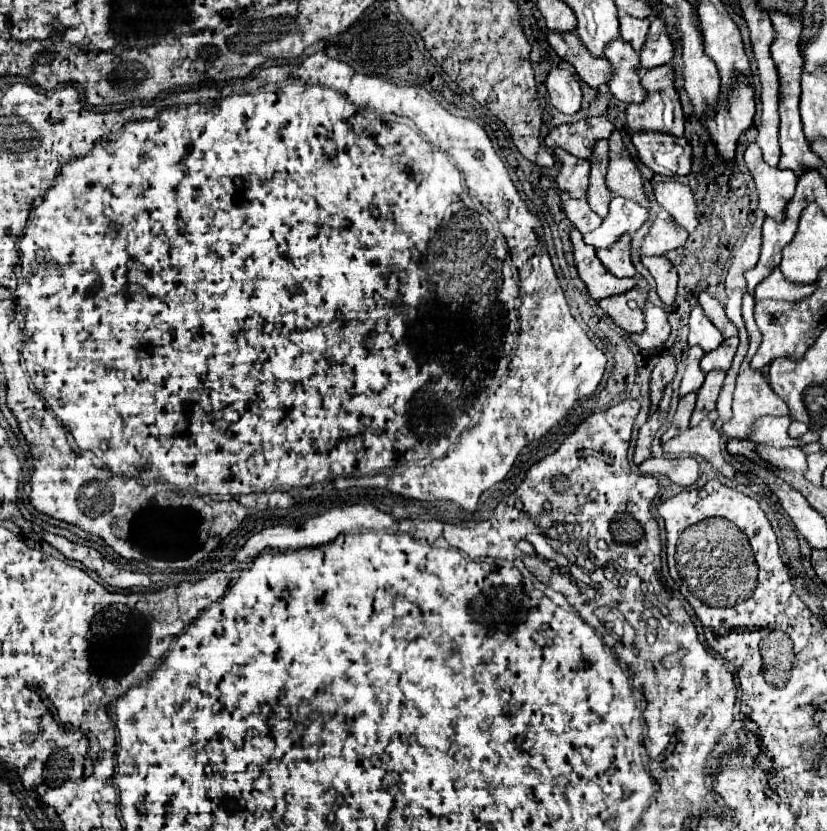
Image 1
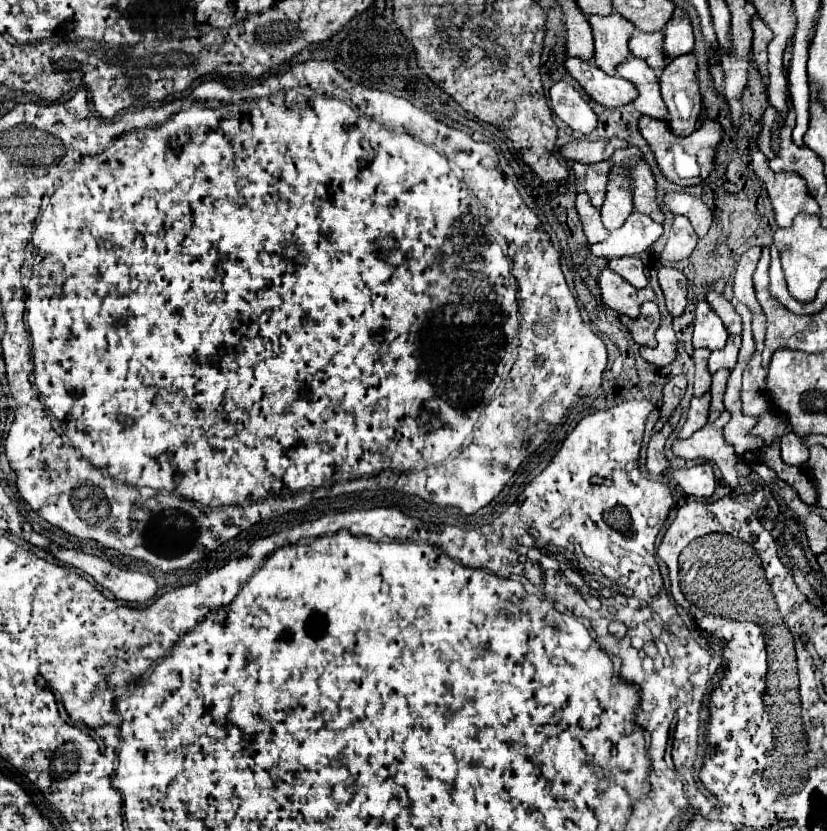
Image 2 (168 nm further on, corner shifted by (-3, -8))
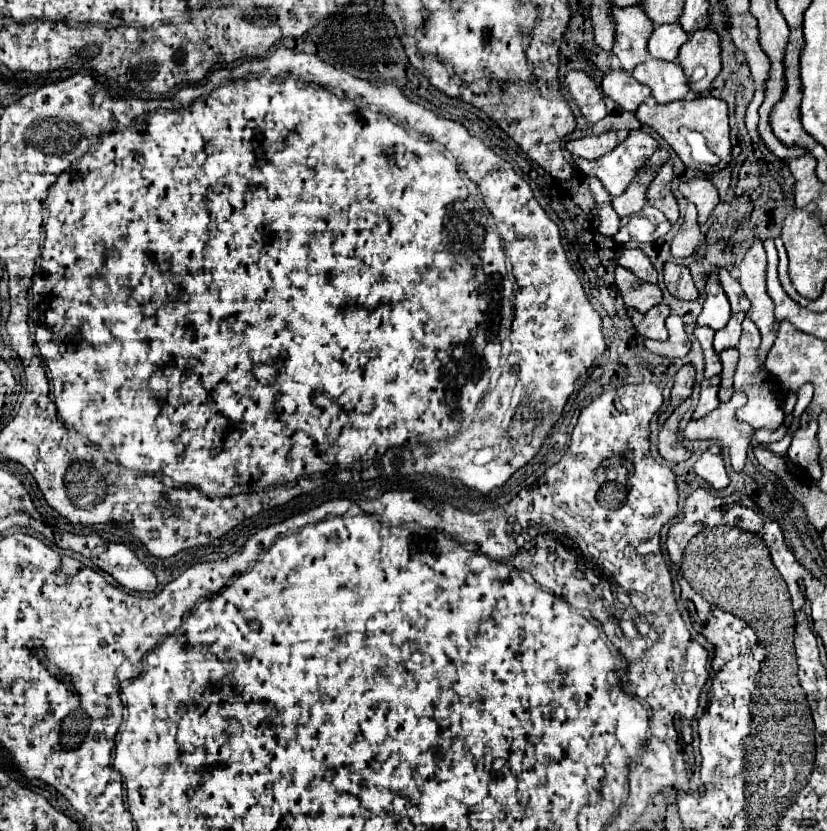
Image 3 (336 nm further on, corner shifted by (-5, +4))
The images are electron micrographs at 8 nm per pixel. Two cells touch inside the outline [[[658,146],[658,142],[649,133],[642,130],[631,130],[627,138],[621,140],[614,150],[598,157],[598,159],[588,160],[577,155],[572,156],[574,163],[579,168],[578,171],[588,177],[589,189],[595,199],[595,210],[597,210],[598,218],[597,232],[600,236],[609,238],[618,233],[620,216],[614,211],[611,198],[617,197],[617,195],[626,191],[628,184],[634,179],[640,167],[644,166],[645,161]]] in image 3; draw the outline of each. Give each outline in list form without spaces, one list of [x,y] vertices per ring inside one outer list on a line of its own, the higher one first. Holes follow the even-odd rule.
[[[631,130],[627,138],[621,140],[614,150],[604,154],[602,157],[598,157],[598,159],[588,160],[577,155],[573,155],[572,159],[574,159],[580,173],[587,175],[587,177],[596,177],[596,180],[603,183],[609,197],[614,198],[626,191],[628,184],[634,179],[640,167],[644,166],[645,161],[658,146],[658,142],[649,133],[642,130]]]
[[[588,177],[588,182],[590,192],[595,199],[595,210],[597,210],[597,232],[600,236],[613,237],[618,233],[620,216],[614,211],[611,197],[609,197],[603,183],[596,180],[596,177]]]

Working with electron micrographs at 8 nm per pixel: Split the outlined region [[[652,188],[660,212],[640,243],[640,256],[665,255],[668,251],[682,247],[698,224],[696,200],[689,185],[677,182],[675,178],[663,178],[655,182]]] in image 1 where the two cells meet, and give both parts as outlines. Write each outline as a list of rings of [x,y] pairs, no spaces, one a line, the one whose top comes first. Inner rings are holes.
[[[663,178],[652,185],[655,201],[689,234],[697,228],[696,200],[689,185]]]
[[[660,209],[651,228],[640,243],[640,256],[665,255],[685,245],[689,232],[680,227],[673,217]]]

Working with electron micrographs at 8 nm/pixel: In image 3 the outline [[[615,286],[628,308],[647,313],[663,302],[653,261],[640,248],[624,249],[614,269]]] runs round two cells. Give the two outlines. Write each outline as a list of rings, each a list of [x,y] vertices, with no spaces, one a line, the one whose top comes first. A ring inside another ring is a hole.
[[[640,248],[624,249],[621,257],[618,258],[618,265],[628,269],[642,281],[652,284],[657,283],[657,272],[653,261]]]
[[[618,265],[614,269],[615,286],[628,308],[647,313],[654,305],[663,302],[663,294],[657,284],[638,279],[634,273]]]

